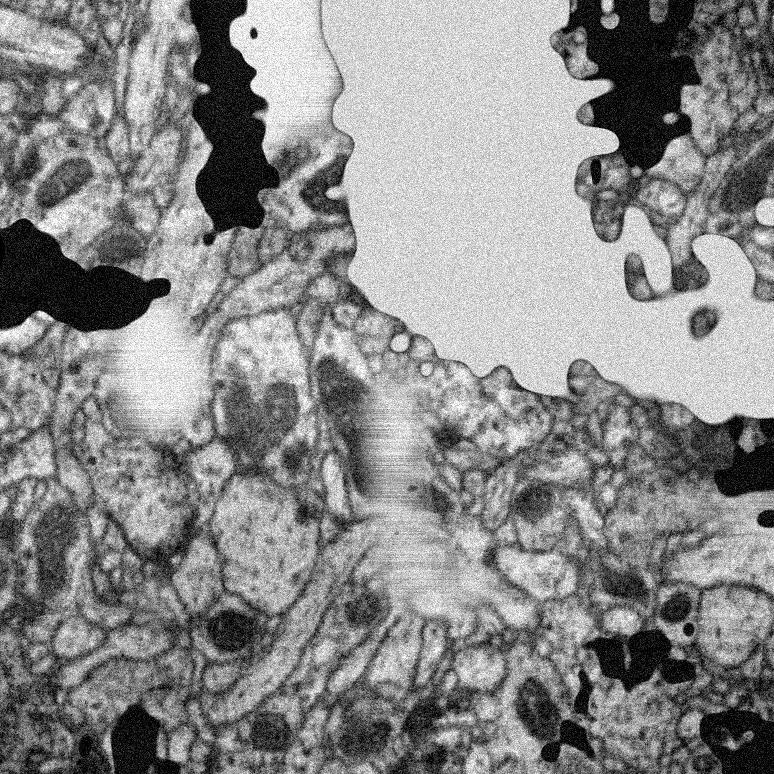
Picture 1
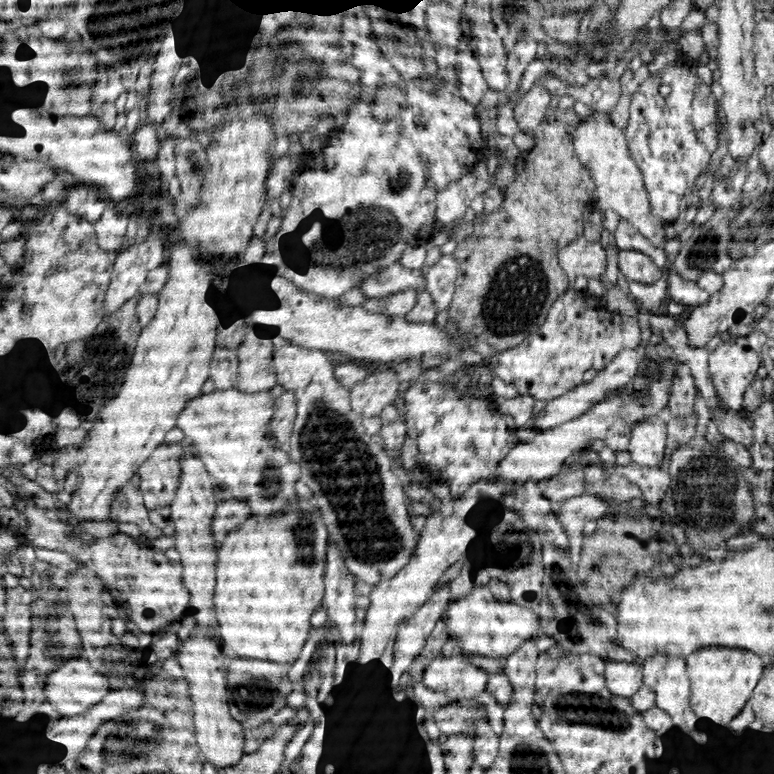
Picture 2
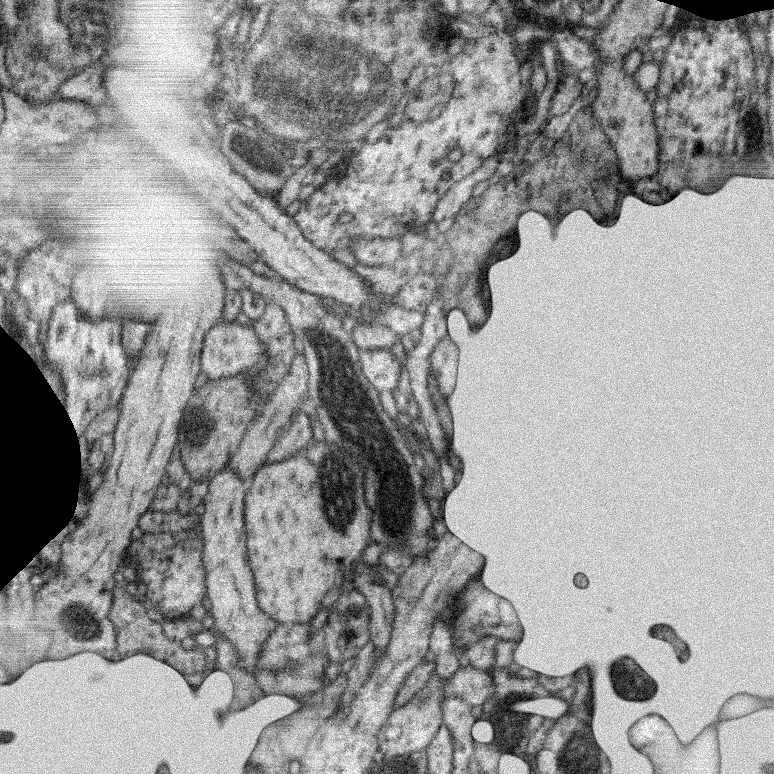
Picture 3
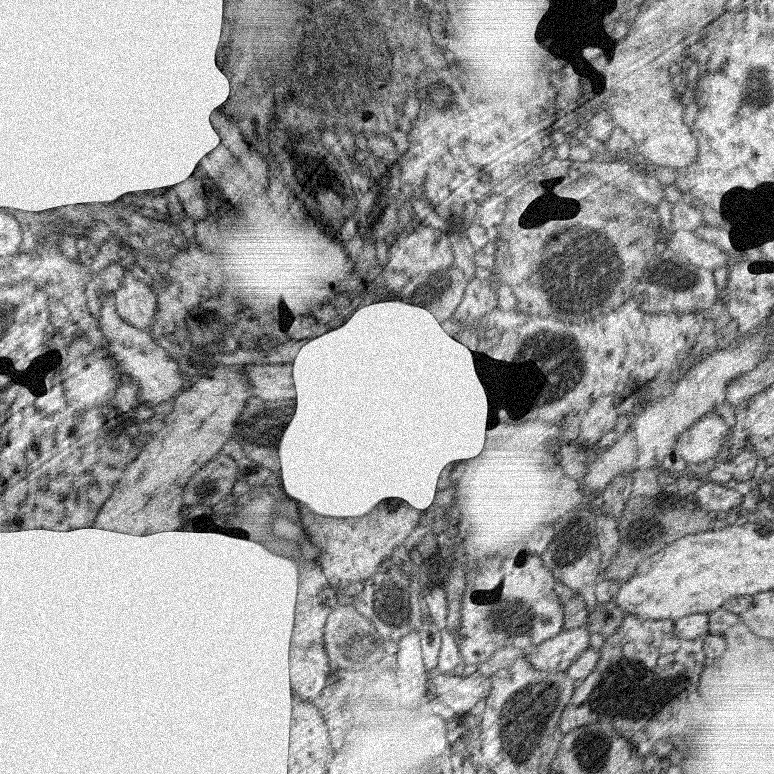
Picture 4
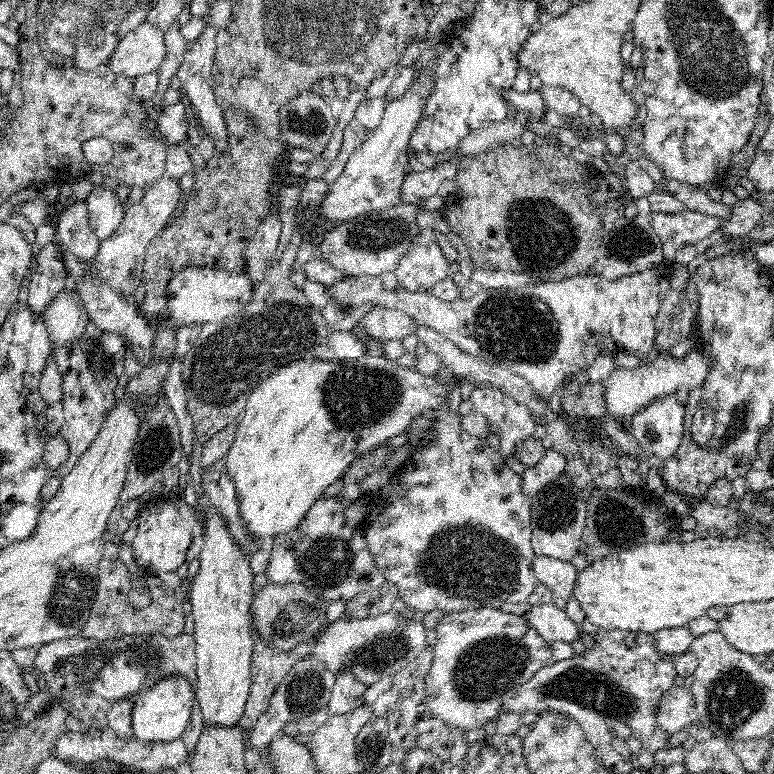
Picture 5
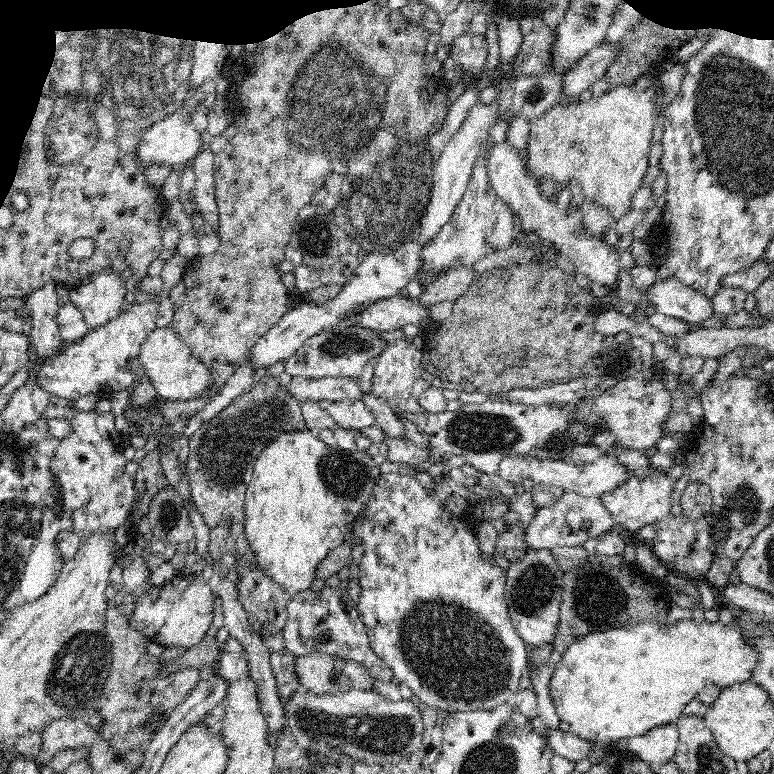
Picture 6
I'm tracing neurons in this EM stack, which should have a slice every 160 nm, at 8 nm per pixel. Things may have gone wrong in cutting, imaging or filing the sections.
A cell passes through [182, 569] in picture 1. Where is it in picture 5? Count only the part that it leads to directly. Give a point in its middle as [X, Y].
[219, 771]

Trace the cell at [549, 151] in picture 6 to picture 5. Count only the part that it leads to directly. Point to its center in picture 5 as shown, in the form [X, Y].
[581, 53]

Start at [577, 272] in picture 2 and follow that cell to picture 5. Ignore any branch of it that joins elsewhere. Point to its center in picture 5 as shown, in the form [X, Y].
[675, 230]

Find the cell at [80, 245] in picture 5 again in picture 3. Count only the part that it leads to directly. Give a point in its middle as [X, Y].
[89, 371]

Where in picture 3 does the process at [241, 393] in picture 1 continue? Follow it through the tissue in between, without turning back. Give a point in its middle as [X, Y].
[231, 349]

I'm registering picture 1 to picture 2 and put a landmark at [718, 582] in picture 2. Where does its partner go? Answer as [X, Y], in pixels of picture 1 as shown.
[733, 532]

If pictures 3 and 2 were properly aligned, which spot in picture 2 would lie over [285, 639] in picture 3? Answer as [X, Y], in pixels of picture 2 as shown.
[260, 668]

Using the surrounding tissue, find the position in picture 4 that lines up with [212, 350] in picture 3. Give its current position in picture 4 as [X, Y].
[286, 383]

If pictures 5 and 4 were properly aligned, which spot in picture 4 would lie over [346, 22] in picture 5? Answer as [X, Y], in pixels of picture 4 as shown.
[343, 62]

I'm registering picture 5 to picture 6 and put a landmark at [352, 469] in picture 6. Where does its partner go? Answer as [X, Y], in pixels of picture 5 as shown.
[367, 381]

